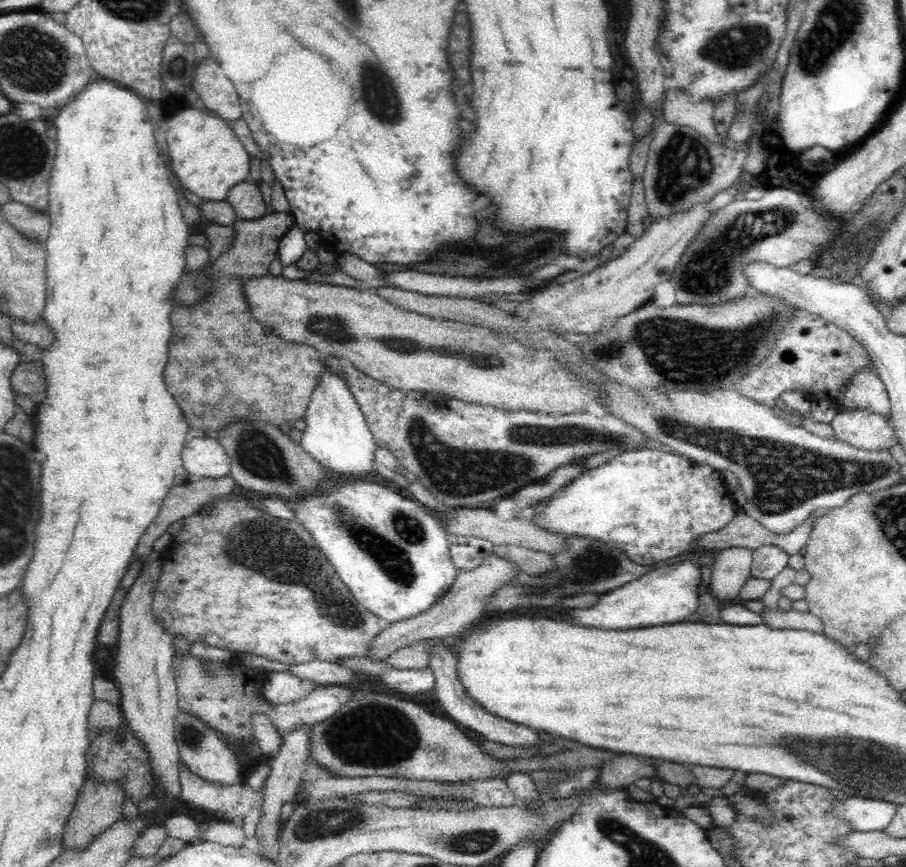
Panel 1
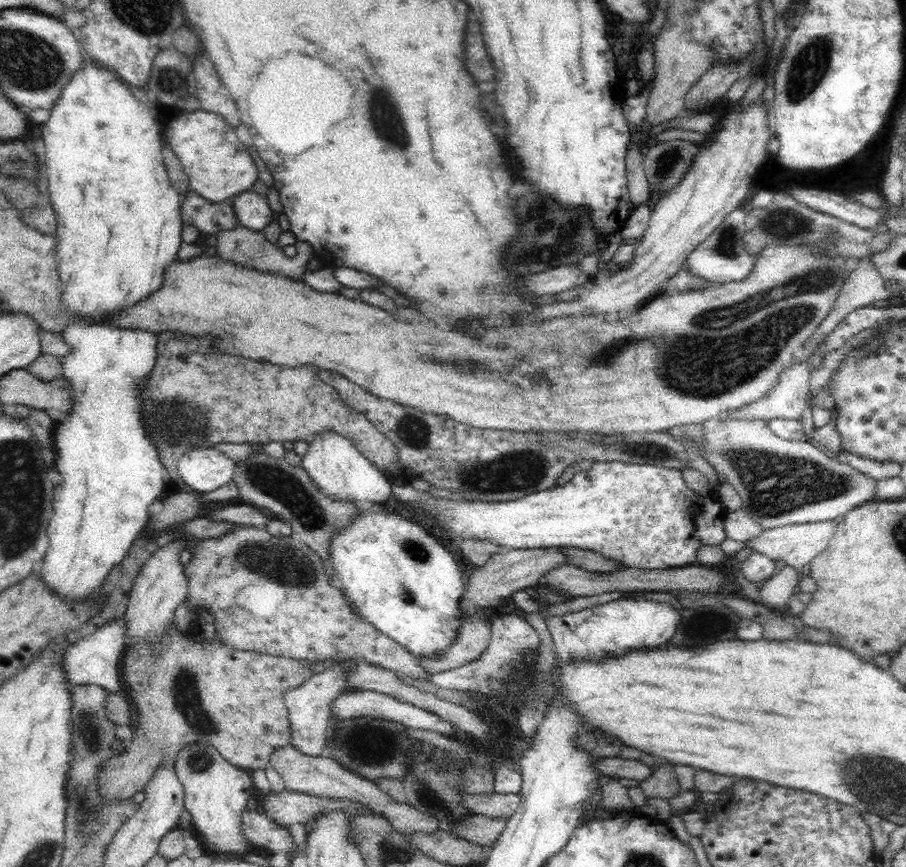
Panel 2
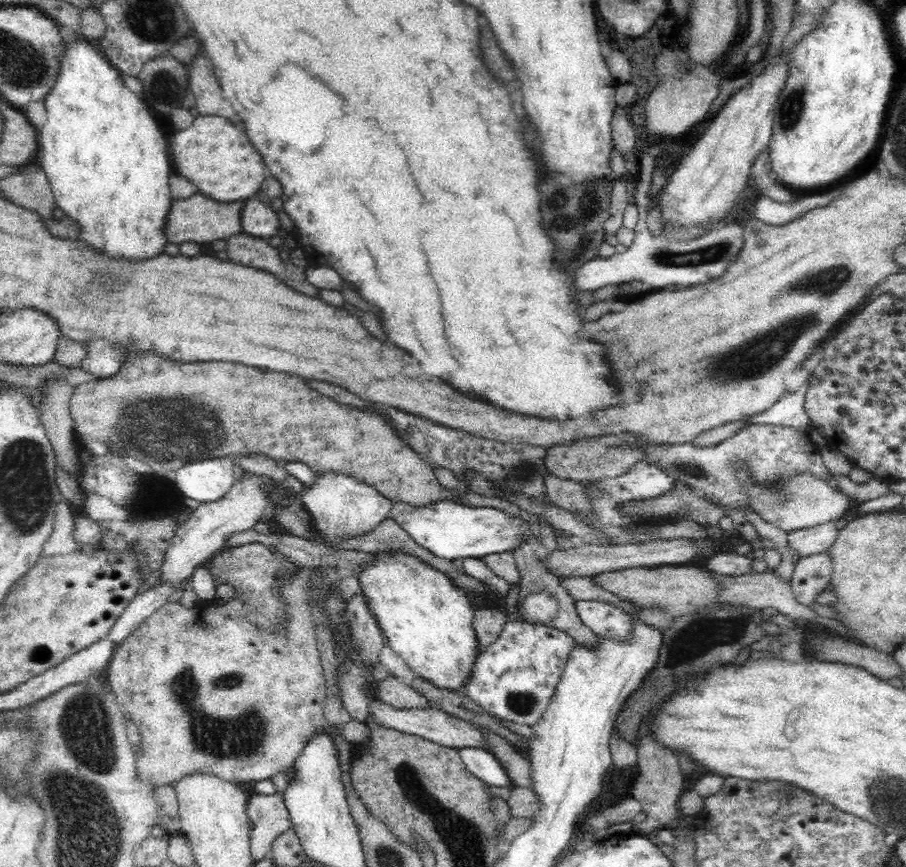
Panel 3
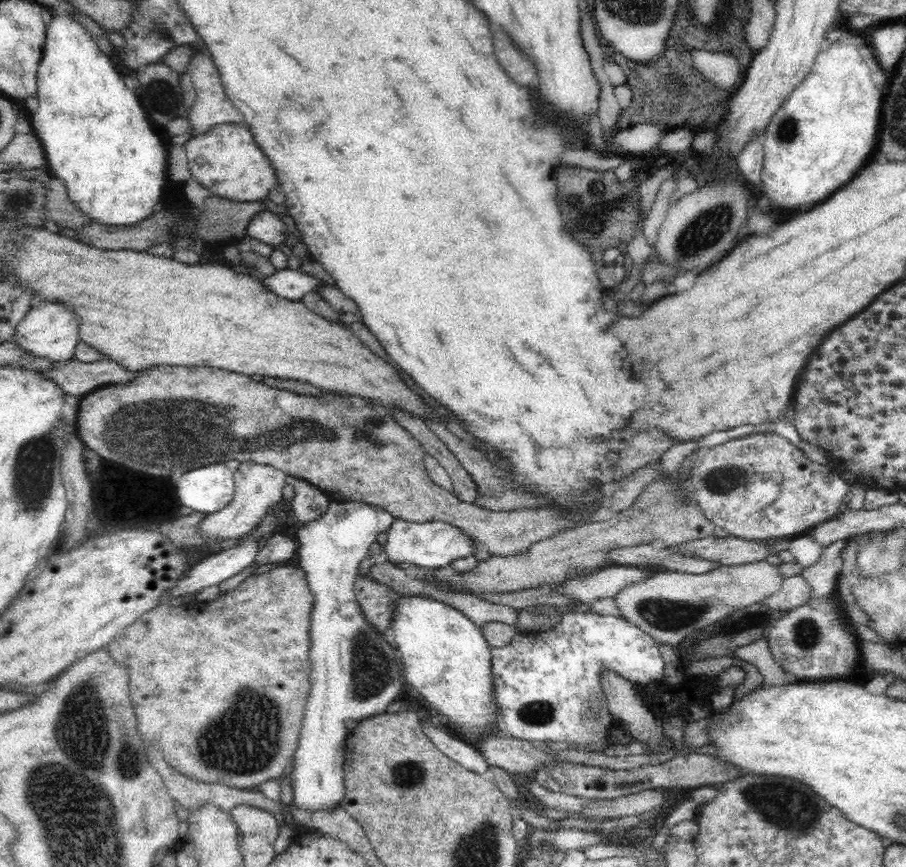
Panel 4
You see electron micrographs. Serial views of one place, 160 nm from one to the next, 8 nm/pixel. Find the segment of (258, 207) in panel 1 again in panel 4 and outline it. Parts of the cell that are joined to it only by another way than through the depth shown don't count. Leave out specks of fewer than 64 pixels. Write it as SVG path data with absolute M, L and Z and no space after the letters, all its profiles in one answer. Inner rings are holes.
M265 210L257 214L256 218L252 218L247 233L251 238L273 246L273 248L284 245L288 235L290 235L283 220L269 210Z

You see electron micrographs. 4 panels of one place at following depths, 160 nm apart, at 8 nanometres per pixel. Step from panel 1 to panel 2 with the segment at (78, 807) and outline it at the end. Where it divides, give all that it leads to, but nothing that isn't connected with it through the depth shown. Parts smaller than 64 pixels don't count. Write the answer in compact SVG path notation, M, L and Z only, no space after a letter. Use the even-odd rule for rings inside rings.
M173 620L168 624L166 630L162 632L160 642L156 642L156 644L144 642L126 648L123 651L119 663L119 678L121 680L121 686L123 687L122 693L127 697L132 708L138 711L138 720L134 722L133 726L133 730L135 731L133 741L129 745L126 745L124 752L121 753L118 758L114 757L113 759L109 759L103 764L101 770L98 771L97 792L101 795L101 800L106 800L109 804L114 804L115 801L126 801L128 798L133 797L136 792L142 792L158 767L164 767L166 763L175 764L177 762L177 755L181 752L181 748L192 743L198 743L201 747L216 748L216 750L219 750L219 753L223 755L229 763L232 763L232 766L245 771L264 771L267 768L270 768L271 754L274 751L277 751L286 745L293 746L293 742L291 742L292 735L289 712L284 701L285 691L302 686L306 680L312 678L312 676L316 674L311 668L313 663L314 662L296 661L294 659L263 657L261 653L255 651L236 650L235 648L225 644L225 641L221 640L221 637L216 635L214 635L212 639L206 638L206 640L198 640L194 634L187 634L176 627L173 624Z

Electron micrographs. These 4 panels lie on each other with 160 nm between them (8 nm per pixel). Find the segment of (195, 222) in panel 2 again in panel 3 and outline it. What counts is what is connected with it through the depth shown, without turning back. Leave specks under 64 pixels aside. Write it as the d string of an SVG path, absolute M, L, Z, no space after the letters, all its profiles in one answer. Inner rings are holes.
M200 192L187 199L173 200L167 211L166 222L163 224L163 233L167 243L179 245L181 242L196 242L198 244L214 242L214 240L227 240L231 236L243 232L241 210L245 201L218 202L209 195Z

